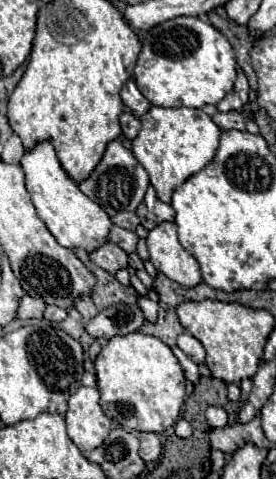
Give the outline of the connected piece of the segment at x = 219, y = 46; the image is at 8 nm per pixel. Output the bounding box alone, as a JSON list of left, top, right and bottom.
[133,16,237,108]

